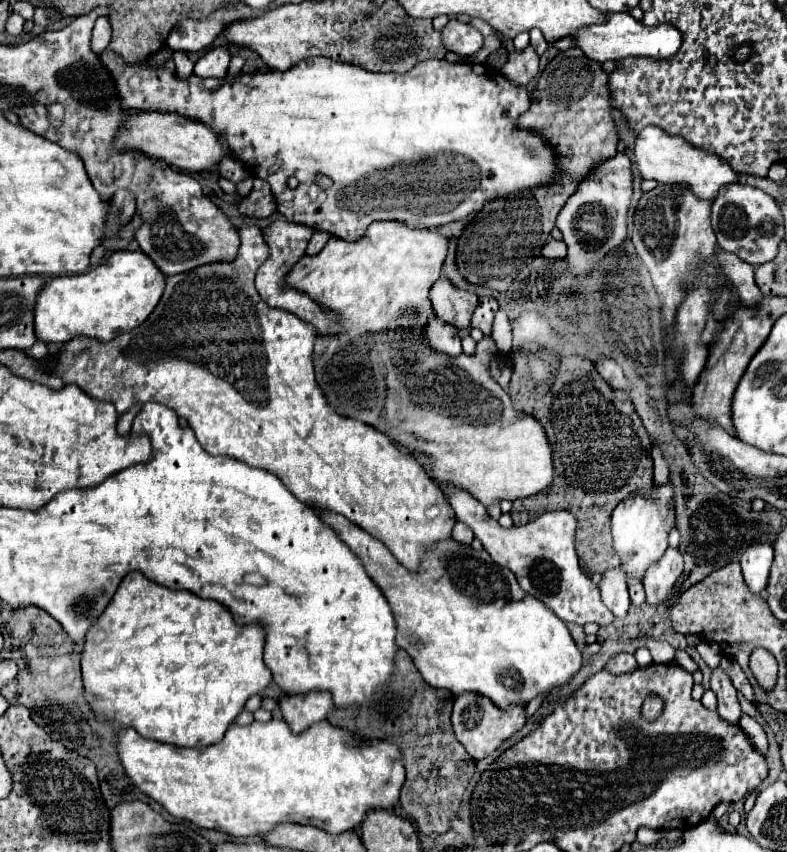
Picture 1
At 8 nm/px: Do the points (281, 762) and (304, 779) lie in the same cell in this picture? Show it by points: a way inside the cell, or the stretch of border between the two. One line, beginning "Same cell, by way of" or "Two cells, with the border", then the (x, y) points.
Same cell, by way of (303, 779)

